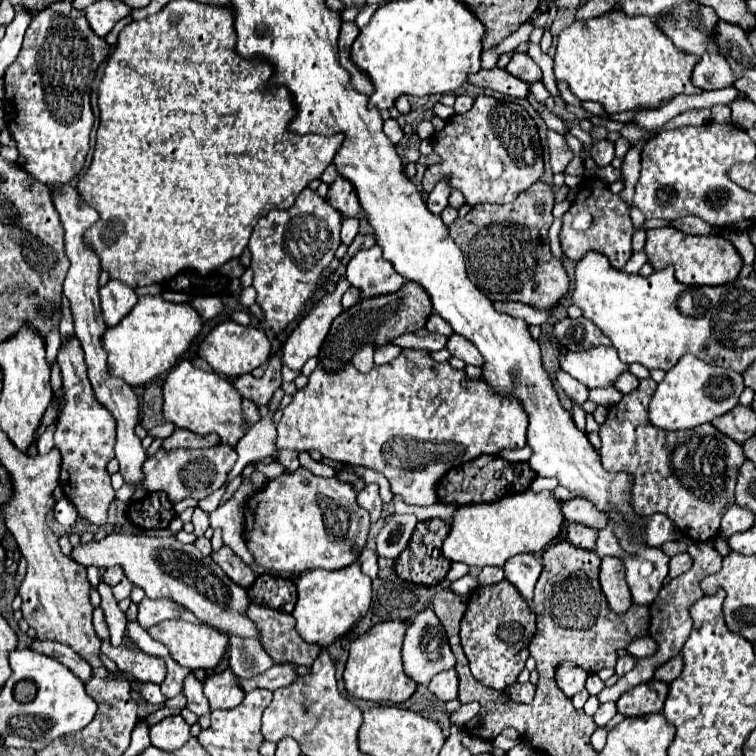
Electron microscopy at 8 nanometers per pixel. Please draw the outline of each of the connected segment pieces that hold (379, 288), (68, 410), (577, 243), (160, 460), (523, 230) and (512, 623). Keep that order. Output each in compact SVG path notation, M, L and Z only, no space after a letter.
M373 245L357 253L347 265L347 279L351 287L359 291L361 299L379 297L385 293L395 293L405 279L397 277L397 271L389 261L381 257L381 247Z
M77 337L65 341L59 349L57 363L61 367L63 389L65 389L65 407L59 417L55 431L55 447L61 453L61 489L67 499L75 505L77 515L89 523L103 527L107 523L107 511L115 499L111 487L111 475L107 473L107 463L115 457L115 421L111 413L95 399L93 387L87 379L87 365L83 359L83 349Z
M583 179L577 199L571 205L571 209L563 215L563 225L561 225L561 247L563 253L571 261L581 261L585 253L597 251L605 255L611 261L611 267L623 269L623 265L629 261L633 249L631 249L631 237L633 237L633 223L629 217L629 207L625 201L619 199L619 195L613 195L607 187L607 183L599 179Z
M217 445L211 449L171 449L171 451L157 451L155 457L149 457L143 463L145 481L143 487L149 493L165 491L173 503L183 501L187 497L205 499L219 487L223 487L229 469L235 465L237 453L229 445Z
M537 181L517 201L509 205L481 203L449 225L449 235L463 251L471 281L491 301L521 301L533 309L553 311L567 295L567 271L549 251L547 231L553 223L553 203L553 187Z
M503 579L497 585L477 587L475 591L471 591L469 605L467 605L467 611L461 621L459 639L461 639L463 651L469 659L469 669L477 681L481 681L483 685L487 685L491 689L499 689L499 691L513 685L517 681L517 675L525 669L525 659L529 657L527 647L529 647L529 641L533 639L533 635L535 635L535 615L531 613L527 601L519 595L519 591L509 581Z

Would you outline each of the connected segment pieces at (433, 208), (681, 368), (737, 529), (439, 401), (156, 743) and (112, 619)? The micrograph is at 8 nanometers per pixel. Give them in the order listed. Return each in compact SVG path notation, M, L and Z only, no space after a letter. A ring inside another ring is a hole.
M439 181L433 191L427 197L427 207L431 213L441 215L441 211L447 207L447 197L449 197L451 189L449 189L449 181Z
M693 355L681 357L673 369L667 371L665 379L657 385L655 395L649 403L649 421L657 429L665 431L687 431L703 423L711 423L715 417L725 415L737 405L741 391L745 389L743 377L731 369L709 365Z
M733 505L723 515L723 523L721 523L721 531L719 533L725 535L725 537L731 537L733 533L743 533L743 531L751 529L753 521L755 521L755 515L749 509Z
M403 349L391 363L375 365L369 373L361 373L353 365L343 365L337 373L325 373L325 369L317 367L309 375L309 383L283 409L283 417L277 423L277 449L317 449L331 461L379 471L389 479L393 495L401 497L403 503L427 507L439 501L437 485L449 469L483 453L497 455L503 449L523 447L527 443L527 425L527 413L513 395L499 395L485 381L467 379L465 371L457 371L449 363L433 361L425 349ZM427 375L433 375L439 387L439 395L433 399L421 395L421 377Z
M175 715L175 717L167 717L167 719L159 721L157 725L153 725L149 729L149 737L151 737L153 747L173 753L191 739L191 733L189 733L189 725L183 721L183 717Z
M101 581L99 585L99 595L101 595L101 609L105 613L105 621L109 625L109 633L111 633L111 643L113 645L121 645L123 643L123 633L125 633L125 625L127 625L127 617L125 613L119 609L111 587L105 585Z

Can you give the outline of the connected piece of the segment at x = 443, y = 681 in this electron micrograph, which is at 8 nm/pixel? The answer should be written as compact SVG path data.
M447 669L447 671L441 671L437 673L431 683L429 683L429 691L433 695L437 695L441 701L451 701L451 699L457 699L457 673L455 669Z

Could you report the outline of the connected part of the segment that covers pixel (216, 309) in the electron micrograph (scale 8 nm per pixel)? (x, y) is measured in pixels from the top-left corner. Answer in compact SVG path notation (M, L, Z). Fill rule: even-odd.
M197 297L197 299L193 299L191 305L199 311L199 315L205 321L211 321L211 319L219 317L223 313L223 309L225 309L225 305L223 305L223 301L219 297Z

